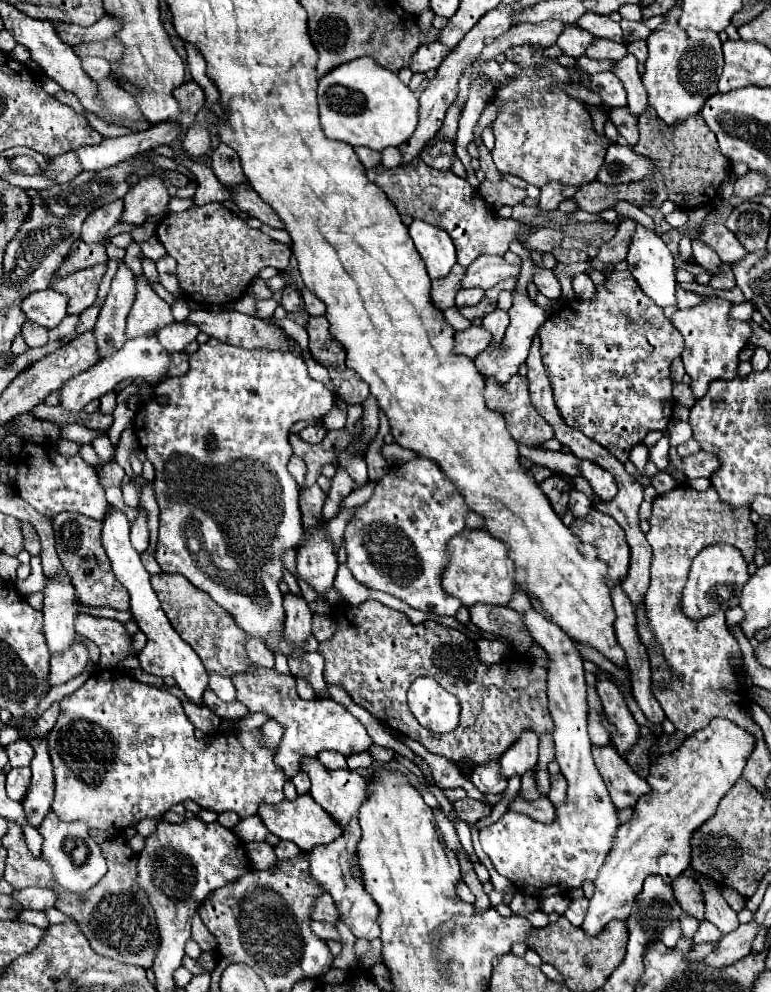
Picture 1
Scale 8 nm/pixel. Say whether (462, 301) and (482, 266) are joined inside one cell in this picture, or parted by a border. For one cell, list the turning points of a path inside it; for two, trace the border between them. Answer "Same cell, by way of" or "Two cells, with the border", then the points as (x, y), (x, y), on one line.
Two cells, with the border (458, 292), (462, 291), (463, 289), (472, 288), (479, 288), (482, 289), (484, 292)

